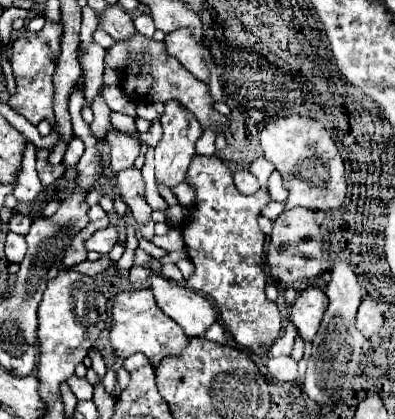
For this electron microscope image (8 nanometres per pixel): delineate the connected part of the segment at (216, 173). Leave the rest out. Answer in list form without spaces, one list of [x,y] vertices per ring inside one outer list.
[[[195,156],[187,172],[187,182],[197,192],[195,210],[191,212],[189,222],[183,228],[187,254],[191,262],[195,264],[195,272],[187,280],[187,284],[217,306],[223,326],[235,338],[239,346],[251,348],[255,356],[267,356],[269,346],[281,336],[281,322],[283,322],[277,304],[265,296],[265,274],[261,268],[261,252],[265,244],[265,234],[257,226],[257,216],[261,214],[261,208],[267,204],[269,194],[265,190],[259,190],[253,196],[241,194],[233,184],[231,170],[215,156]]]

